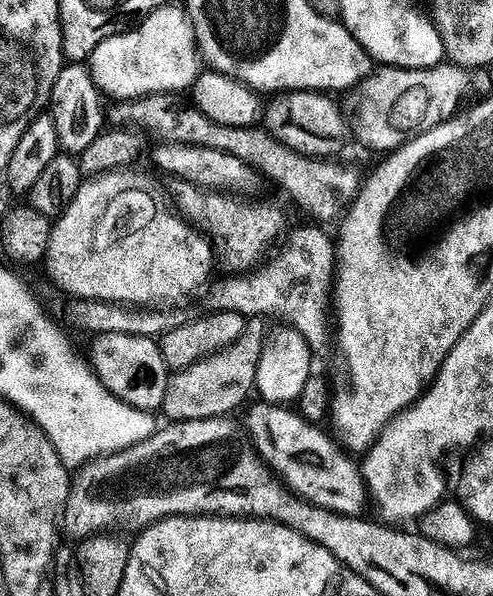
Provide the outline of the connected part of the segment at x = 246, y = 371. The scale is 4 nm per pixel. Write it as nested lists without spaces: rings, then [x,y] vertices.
[[[261,317],[250,318],[245,335],[236,345],[186,371],[178,372],[172,378],[170,396],[163,408],[163,413],[170,422],[224,418],[244,403],[249,391],[251,393],[256,386],[260,359],[267,348],[264,323],[266,322]]]

